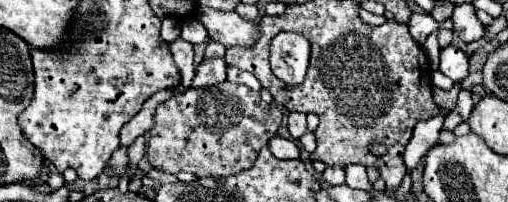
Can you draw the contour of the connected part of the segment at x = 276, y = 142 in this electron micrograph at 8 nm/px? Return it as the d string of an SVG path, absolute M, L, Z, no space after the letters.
M280 136L270 138L268 148L270 148L270 152L272 152L276 158L298 158L298 156L300 156L300 150L298 150L296 142L286 140L286 138L280 138Z

